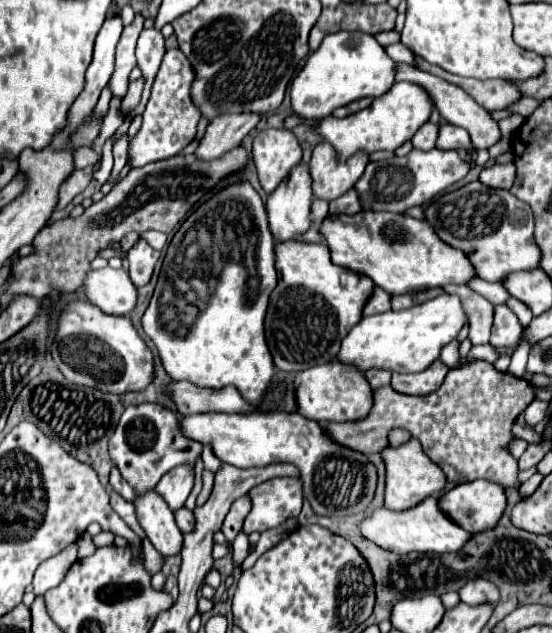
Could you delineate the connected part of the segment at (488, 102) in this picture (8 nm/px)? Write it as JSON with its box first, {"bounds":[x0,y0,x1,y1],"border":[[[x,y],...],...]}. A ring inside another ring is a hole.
{"bounds":[416,57,522,111],"border":[[[416,57],[416,63],[418,63],[418,69],[428,71],[432,75],[438,75],[438,77],[462,87],[470,97],[474,97],[488,111],[502,111],[502,109],[514,105],[522,97],[522,93],[518,91],[518,87],[514,83],[508,83],[508,81],[502,81],[502,79],[478,81],[478,79],[458,77],[458,75],[452,75],[448,71],[440,71],[438,67],[426,63],[420,57]]]}

